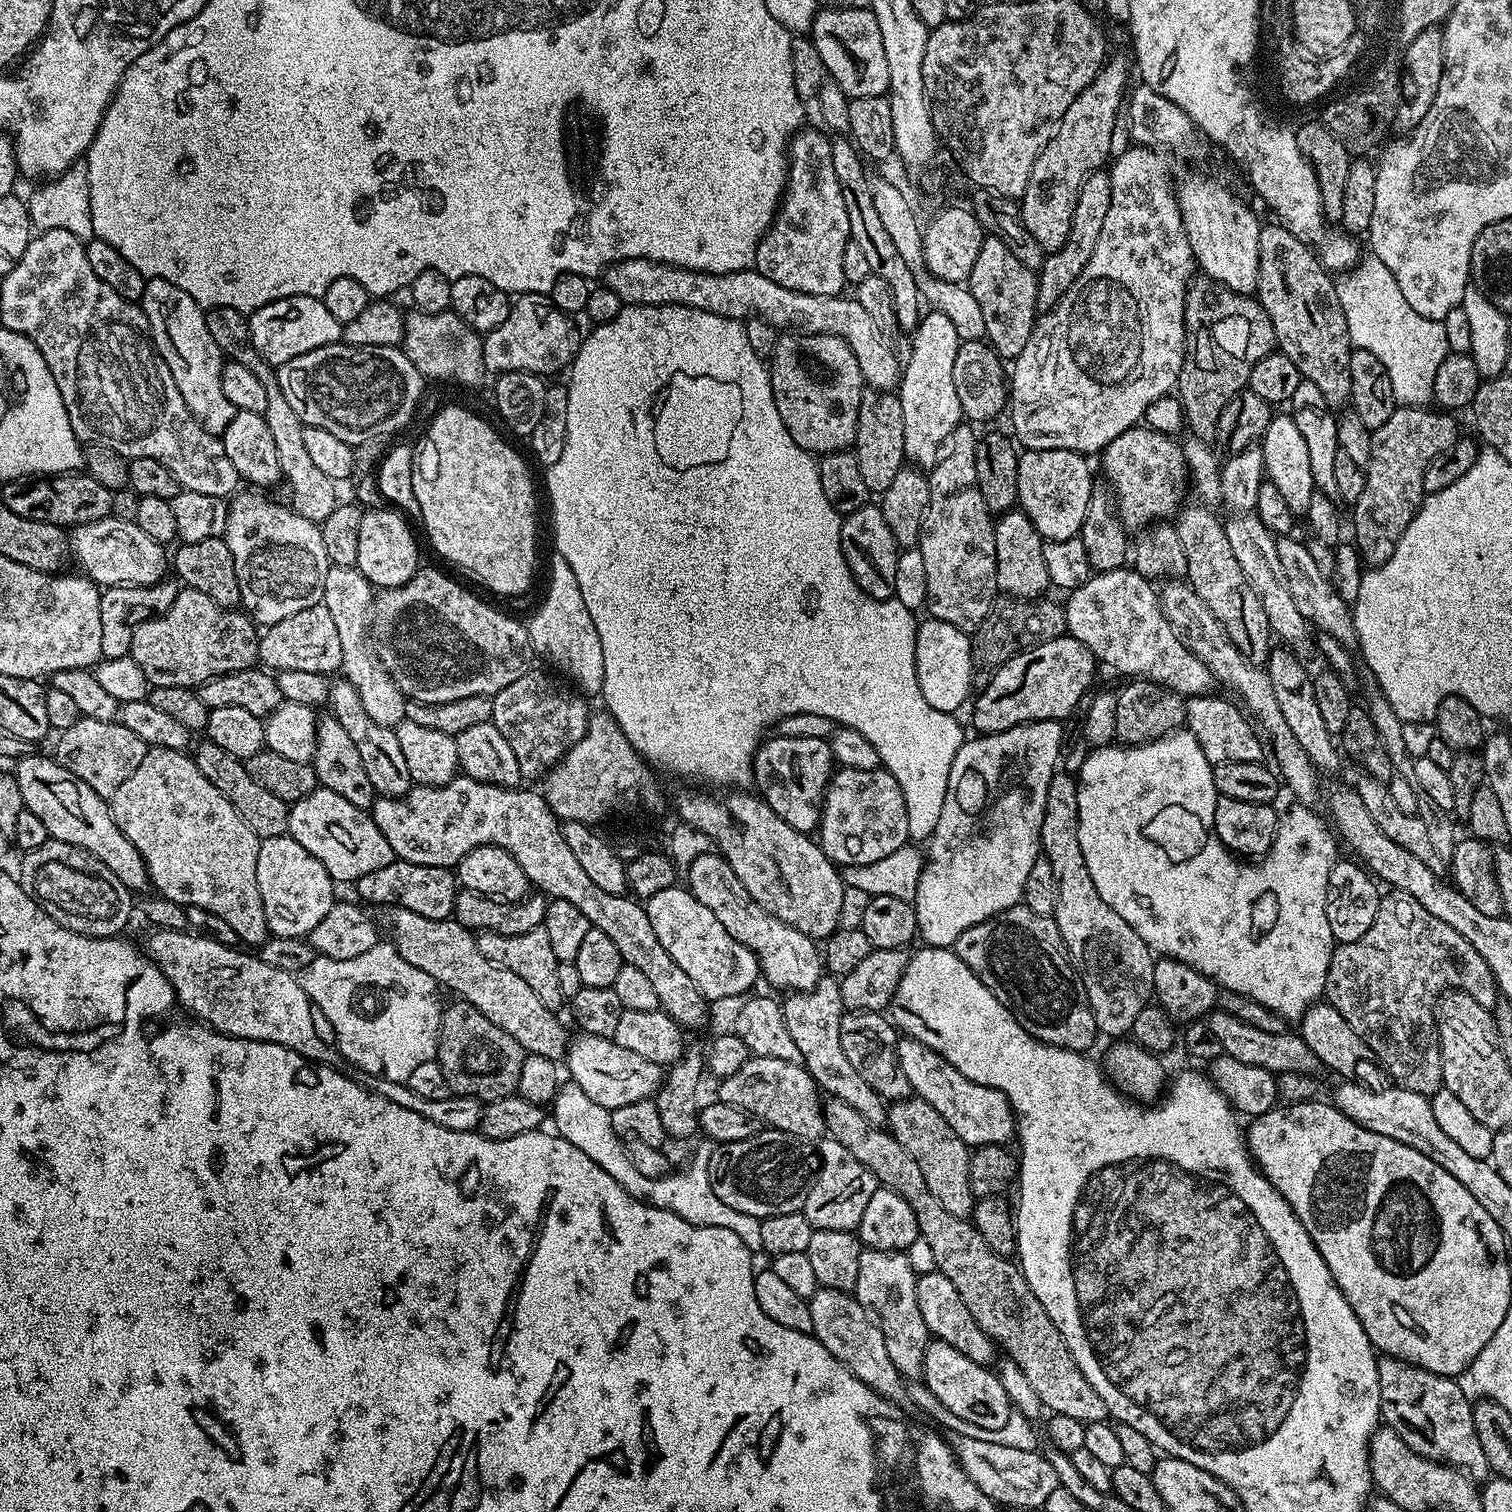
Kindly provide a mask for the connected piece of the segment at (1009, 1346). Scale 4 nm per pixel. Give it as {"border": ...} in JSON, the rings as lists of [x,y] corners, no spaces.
{"border":[[[828,1098],[823,1105],[827,1135],[842,1142],[842,1146],[846,1146],[846,1150],[850,1150],[850,1154],[854,1154],[870,1174],[874,1174],[877,1185],[892,1188],[910,1202],[910,1210],[914,1210],[914,1218],[918,1218],[920,1239],[934,1250],[936,1271],[946,1274],[946,1278],[954,1282],[954,1290],[962,1294],[962,1302],[966,1302],[966,1310],[974,1314],[974,1322],[978,1322],[984,1333],[999,1345],[1003,1355],[1015,1362],[1022,1374],[1026,1374],[1041,1405],[1049,1413],[1067,1414],[1085,1425],[1107,1421],[1106,1402],[1098,1398],[1098,1390],[1094,1390],[1094,1386],[1086,1382],[1082,1370],[1078,1370],[1062,1334],[1054,1326],[1050,1314],[1046,1314],[1042,1302],[1038,1302],[1034,1290],[1030,1290],[1019,1267],[1011,1259],[994,1254],[971,1222],[943,1208],[942,1202],[938,1202],[926,1187],[926,1178],[922,1178],[918,1162],[910,1158],[902,1142],[898,1142],[887,1127],[866,1122],[858,1110],[841,1100]]]}

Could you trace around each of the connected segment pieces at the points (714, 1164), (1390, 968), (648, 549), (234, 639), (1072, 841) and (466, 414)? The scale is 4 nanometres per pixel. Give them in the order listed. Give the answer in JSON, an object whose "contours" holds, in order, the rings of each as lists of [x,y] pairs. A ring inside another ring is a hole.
{"contours":[[[[761,1130],[742,1142],[730,1142],[719,1145],[709,1160],[706,1160],[708,1177],[712,1183],[714,1194],[726,1202],[733,1210],[742,1210],[742,1214],[750,1214],[761,1221],[768,1216],[778,1214],[790,1214],[803,1209],[810,1183],[810,1168],[808,1172],[808,1160],[804,1157],[805,1145],[796,1137],[777,1132],[775,1130]]],[[[1388,890],[1380,897],[1380,905],[1378,906],[1378,914],[1374,914],[1374,922],[1370,926],[1370,930],[1366,930],[1366,934],[1362,934],[1362,938],[1358,938],[1354,942],[1346,942],[1345,944],[1336,944],[1332,950],[1330,958],[1330,966],[1326,974],[1326,986],[1324,987],[1324,996],[1327,1003],[1334,1006],[1334,1010],[1338,1010],[1338,1014],[1342,1014],[1342,1018],[1346,1018],[1346,1022],[1350,1022],[1350,1026],[1354,1026],[1357,1034],[1366,1042],[1366,1046],[1370,1046],[1372,1056],[1380,1059],[1380,1064],[1393,1076],[1395,1083],[1399,1087],[1406,1090],[1414,1090],[1414,1094],[1422,1094],[1431,1097],[1444,1083],[1442,1078],[1442,1066],[1440,1065],[1440,1037],[1436,1031],[1436,1001],[1449,990],[1459,990],[1468,992],[1470,998],[1481,1002],[1495,1001],[1498,996],[1496,987],[1496,979],[1490,970],[1490,966],[1486,966],[1486,962],[1482,958],[1482,954],[1478,954],[1478,950],[1474,950],[1474,946],[1470,946],[1470,942],[1466,942],[1466,938],[1462,938],[1462,934],[1458,934],[1458,930],[1453,930],[1450,926],[1446,926],[1446,922],[1434,918],[1434,914],[1430,914],[1418,902],[1414,902],[1414,898],[1410,898],[1410,894],[1405,892],[1397,892]]],[[[667,304],[666,306],[638,306],[627,305],[618,314],[614,322],[595,325],[589,336],[583,337],[580,349],[572,359],[570,371],[567,373],[566,387],[568,401],[566,402],[566,446],[562,446],[562,454],[558,462],[547,465],[548,472],[548,500],[552,503],[552,532],[556,535],[555,551],[566,562],[570,562],[570,570],[574,570],[574,578],[578,578],[578,590],[582,590],[582,598],[586,601],[586,610],[590,610],[590,618],[594,622],[594,630],[598,630],[598,638],[602,638],[602,663],[606,666],[606,678],[602,693],[603,707],[608,715],[615,718],[620,729],[626,734],[626,738],[647,761],[653,765],[658,764],[668,772],[677,772],[688,780],[701,780],[701,785],[721,784],[721,789],[728,790],[735,786],[737,789],[747,789],[754,780],[752,762],[756,759],[756,750],[765,739],[767,728],[779,725],[788,716],[794,714],[818,714],[822,718],[830,718],[839,727],[853,728],[866,738],[878,750],[880,763],[887,768],[890,774],[902,786],[906,798],[906,814],[908,815],[908,835],[913,841],[927,841],[931,837],[934,826],[938,826],[938,814],[942,814],[942,802],[946,798],[946,786],[950,778],[950,766],[954,762],[954,754],[964,744],[966,733],[960,729],[960,724],[948,712],[956,711],[968,698],[971,688],[974,688],[974,671],[971,635],[948,622],[927,617],[916,632],[915,615],[900,614],[904,616],[888,616],[892,612],[893,605],[887,600],[876,600],[868,596],[854,582],[854,574],[850,574],[850,566],[846,566],[846,558],[842,554],[840,545],[841,513],[826,502],[826,494],[822,490],[822,478],[817,461],[813,453],[802,450],[794,438],[790,438],[790,430],[782,422],[782,414],[778,414],[778,406],[774,406],[772,397],[772,378],[765,361],[758,354],[754,354],[754,346],[744,333],[744,324],[740,320],[727,320],[725,316],[710,314],[706,310],[687,308],[681,304]]],[[[184,586],[177,591],[170,610],[137,626],[130,655],[142,666],[142,674],[146,674],[152,688],[174,686],[196,690],[215,676],[257,667],[260,636],[251,616],[236,608],[218,606],[202,590]]],[[[1064,771],[1053,772],[1046,790],[1044,817],[1040,827],[1040,847],[1050,862],[1056,883],[1054,919],[1068,947],[1068,955],[1080,973],[1080,980],[1094,1014],[1097,1033],[1120,1038],[1131,1033],[1136,1017],[1153,999],[1154,953],[1134,934],[1134,930],[1094,890],[1090,870],[1082,858],[1076,833],[1076,780]]],[[[452,404],[444,408],[428,424],[428,433],[424,436],[420,448],[415,449],[412,466],[412,481],[414,482],[414,498],[418,498],[420,511],[419,523],[424,523],[424,532],[432,543],[432,548],[444,560],[449,560],[456,568],[461,568],[468,576],[473,576],[484,588],[497,592],[500,596],[520,596],[532,584],[532,575],[536,572],[536,488],[532,485],[532,476],[524,465],[524,460],[483,420],[475,416],[468,408],[459,408]]]]}

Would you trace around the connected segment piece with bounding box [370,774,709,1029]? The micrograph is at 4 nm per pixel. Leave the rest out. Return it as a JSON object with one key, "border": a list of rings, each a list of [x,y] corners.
{"border":[[[457,774],[446,785],[417,784],[405,796],[380,796],[372,803],[370,815],[378,830],[382,830],[386,842],[390,842],[396,857],[411,864],[452,870],[467,852],[483,844],[493,844],[506,850],[516,859],[518,866],[522,866],[529,885],[536,887],[537,884],[541,888],[537,889],[551,899],[565,900],[578,906],[591,927],[610,934],[625,963],[638,966],[638,970],[646,974],[646,978],[654,986],[654,994],[658,994],[660,1008],[670,1019],[685,1029],[698,1027],[708,1012],[706,997],[698,990],[698,986],[694,986],[690,974],[686,974],[686,970],[682,970],[682,966],[678,966],[678,962],[674,962],[674,958],[666,954],[662,942],[658,942],[658,934],[654,934],[654,926],[650,926],[647,907],[631,895],[615,896],[606,894],[606,890],[598,890],[598,886],[590,882],[586,870],[582,870],[578,858],[574,858],[570,846],[566,846],[566,838],[562,838],[560,833],[561,821],[554,815],[547,800],[539,791],[524,791],[523,787],[503,788],[500,784],[478,782],[469,776]]]}

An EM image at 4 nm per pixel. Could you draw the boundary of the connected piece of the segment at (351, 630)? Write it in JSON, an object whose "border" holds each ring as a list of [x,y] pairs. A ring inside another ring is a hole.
{"border":[[[331,565],[324,583],[323,604],[330,610],[330,618],[334,618],[334,626],[338,629],[338,638],[342,642],[342,662],[339,671],[343,679],[358,690],[358,699],[362,701],[366,714],[378,722],[378,726],[386,726],[395,730],[408,714],[409,701],[398,690],[394,678],[385,670],[383,663],[374,647],[373,637],[370,635],[372,622],[372,601],[374,599],[374,585],[371,584],[357,567]]]}

